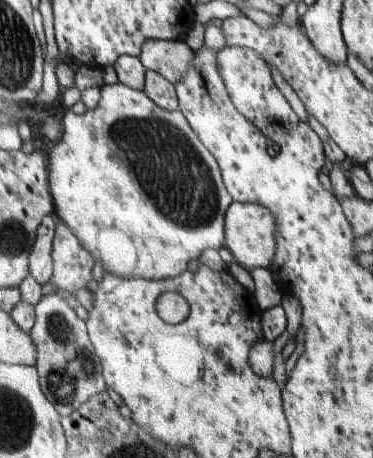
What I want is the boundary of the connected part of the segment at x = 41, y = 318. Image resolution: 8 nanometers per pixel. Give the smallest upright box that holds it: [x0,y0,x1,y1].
[30,293,106,416]

